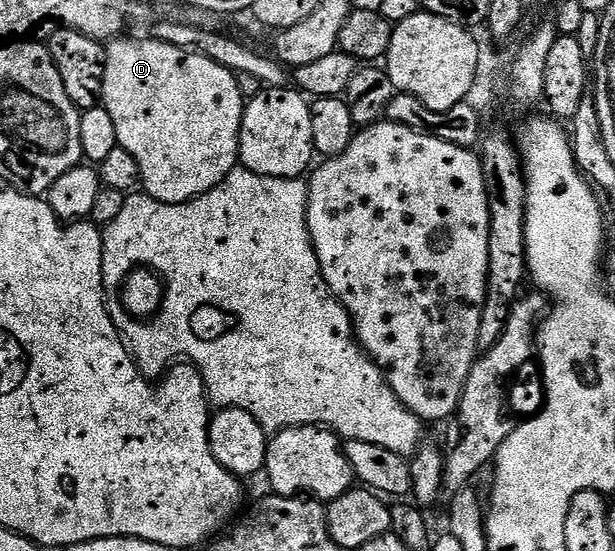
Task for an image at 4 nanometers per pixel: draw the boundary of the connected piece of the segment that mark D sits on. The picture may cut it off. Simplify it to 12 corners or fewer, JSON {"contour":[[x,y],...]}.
{"contour":[[153,37],[106,47],[101,106],[141,190],[239,166],[233,71]]}

